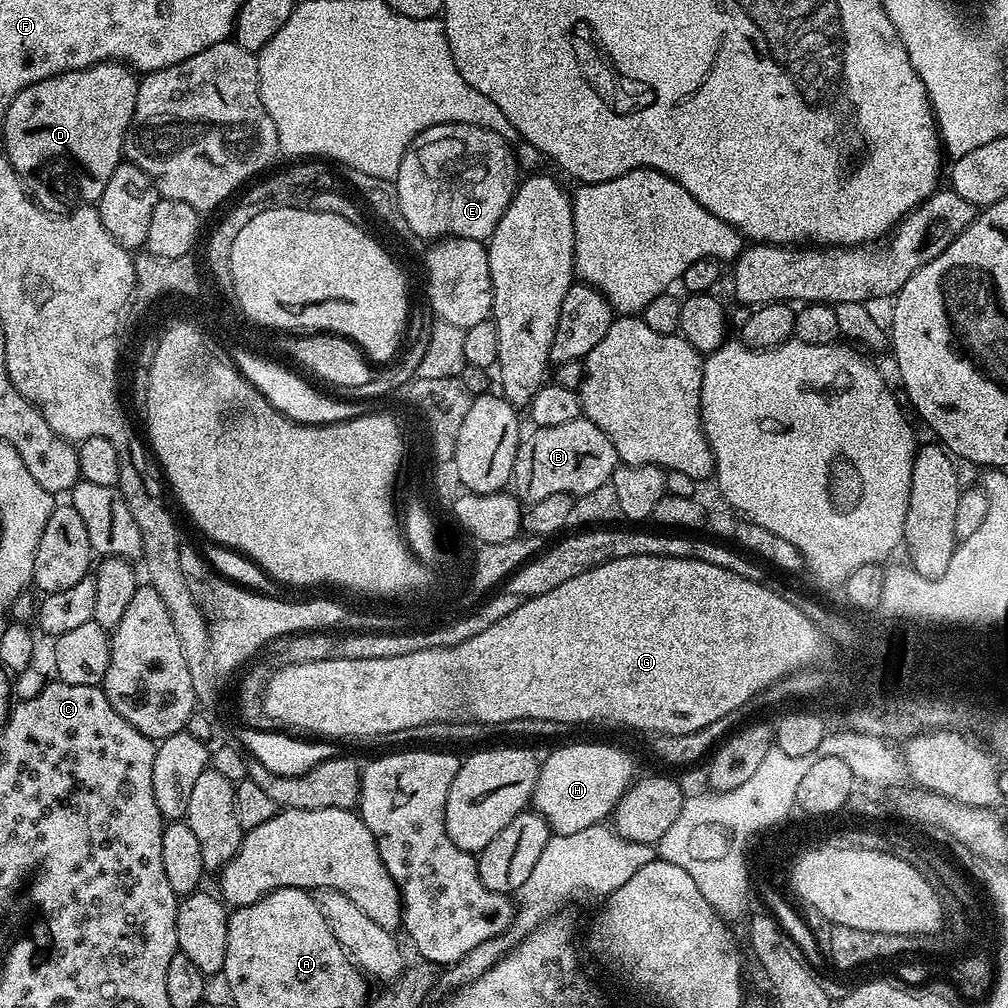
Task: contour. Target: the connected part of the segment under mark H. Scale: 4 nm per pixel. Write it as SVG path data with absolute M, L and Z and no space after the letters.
M564 744L556 748L548 757L543 757L540 765L540 777L536 779L536 788L532 791L530 804L546 821L555 835L577 833L586 827L594 827L605 821L616 807L616 803L634 783L637 775L632 760L620 748L612 744Z

